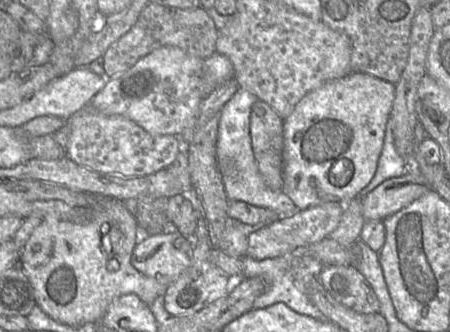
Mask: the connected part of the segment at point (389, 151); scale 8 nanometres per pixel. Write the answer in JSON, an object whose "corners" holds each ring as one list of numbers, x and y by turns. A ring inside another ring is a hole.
{"corners":[[388,119,385,129,383,148,378,160,377,169,371,182,362,189,357,197,363,197,382,182,403,175,409,169,409,163,396,150,392,125]]}

